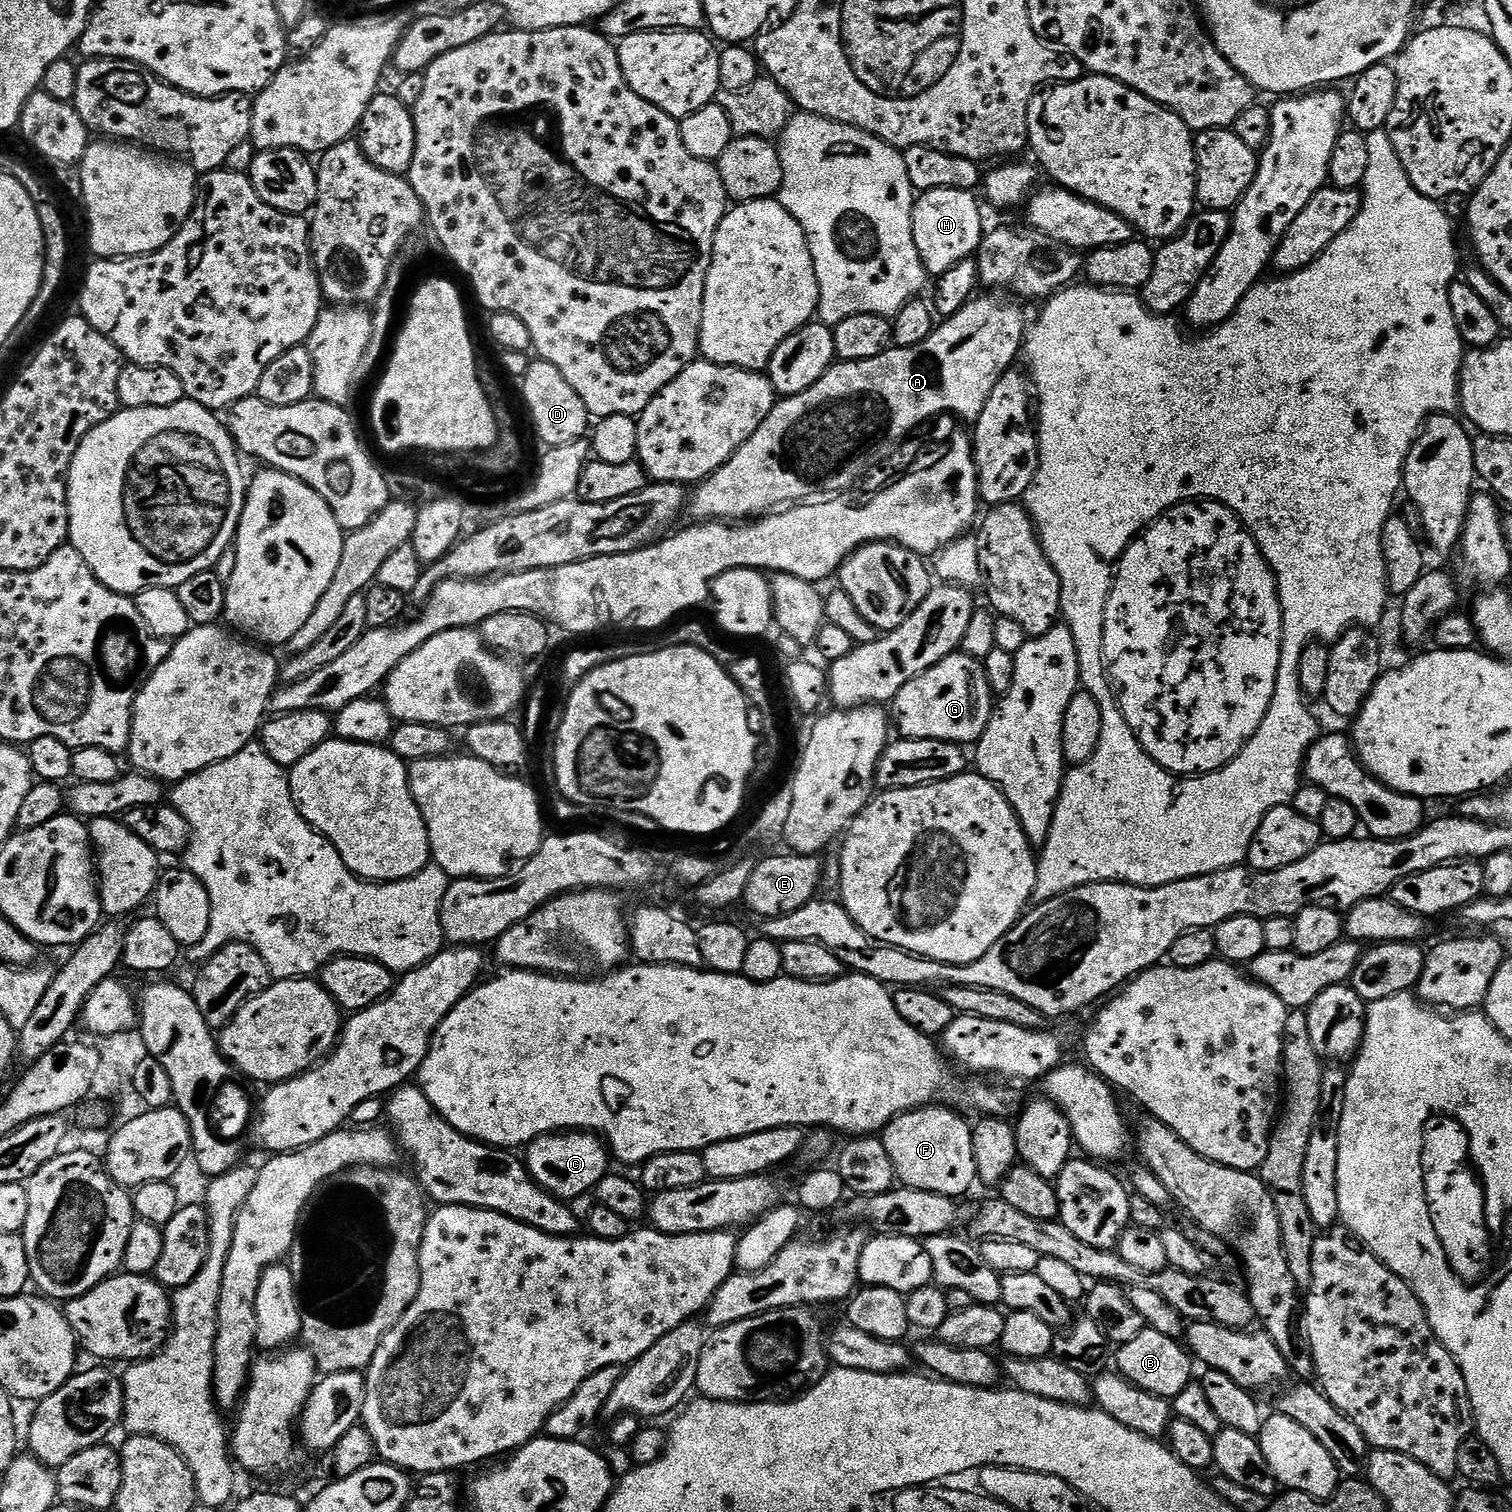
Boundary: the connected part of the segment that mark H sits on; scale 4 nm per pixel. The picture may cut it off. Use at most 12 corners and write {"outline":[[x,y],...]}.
{"outline":[[975,191],[912,205],[914,246],[939,278],[975,257],[986,231]]}

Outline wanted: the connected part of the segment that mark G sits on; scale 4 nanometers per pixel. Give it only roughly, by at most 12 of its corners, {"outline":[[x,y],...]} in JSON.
{"outline":[[957,650],[890,702],[903,739],[972,746],[992,717],[983,663]]}

